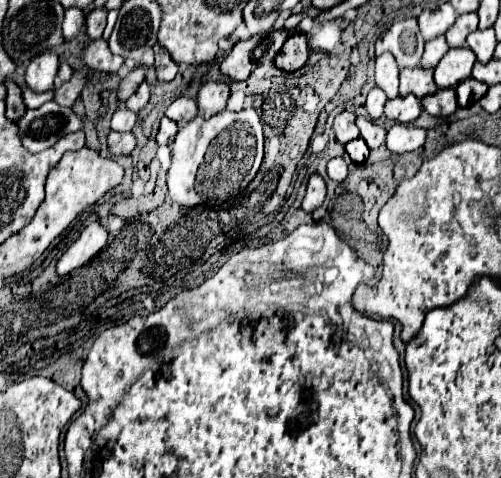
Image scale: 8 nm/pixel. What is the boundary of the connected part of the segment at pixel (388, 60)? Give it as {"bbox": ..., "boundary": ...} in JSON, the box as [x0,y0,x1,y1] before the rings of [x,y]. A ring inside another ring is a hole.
{"bbox":[374,53,398,99],"boundary":[[[390,53],[376,57],[374,83],[388,95],[388,99],[398,97],[398,65]]]}

